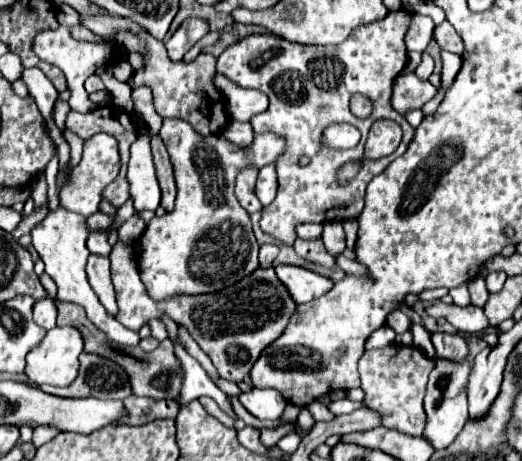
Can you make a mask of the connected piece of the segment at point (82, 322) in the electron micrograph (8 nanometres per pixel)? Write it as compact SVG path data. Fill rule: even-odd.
M58 303L58 325L72 325L76 327L82 337L84 337L84 351L86 353L96 353L102 355L106 359L112 359L114 363L118 363L120 367L124 367L124 371L130 375L132 381L132 389L136 395L140 397L154 397L154 399L176 399L180 397L180 389L182 389L182 381L184 381L184 371L182 365L178 361L178 357L174 355L174 343L170 339L164 339L154 351L146 353L140 347L120 347L118 343L112 343L100 329L94 327L92 321L88 321L88 317L84 315L84 309L76 303Z

